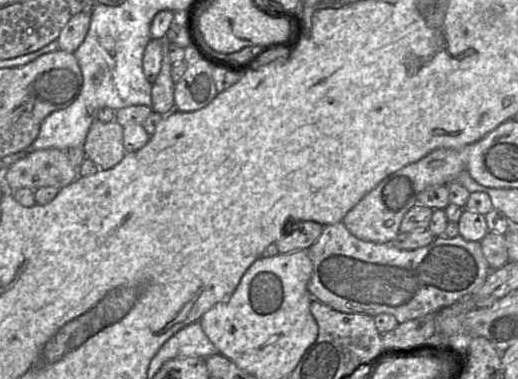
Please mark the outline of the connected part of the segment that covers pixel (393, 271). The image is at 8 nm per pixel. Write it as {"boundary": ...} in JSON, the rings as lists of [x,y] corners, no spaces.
{"boundary":[[[343,224],[323,226],[318,240],[308,249],[313,273],[308,283],[312,297],[336,311],[346,314],[391,314],[399,324],[451,306],[470,296],[485,283],[491,269],[480,242],[467,241],[460,235],[454,238],[436,237],[429,245],[415,250],[399,250],[388,244],[363,241]]]}

